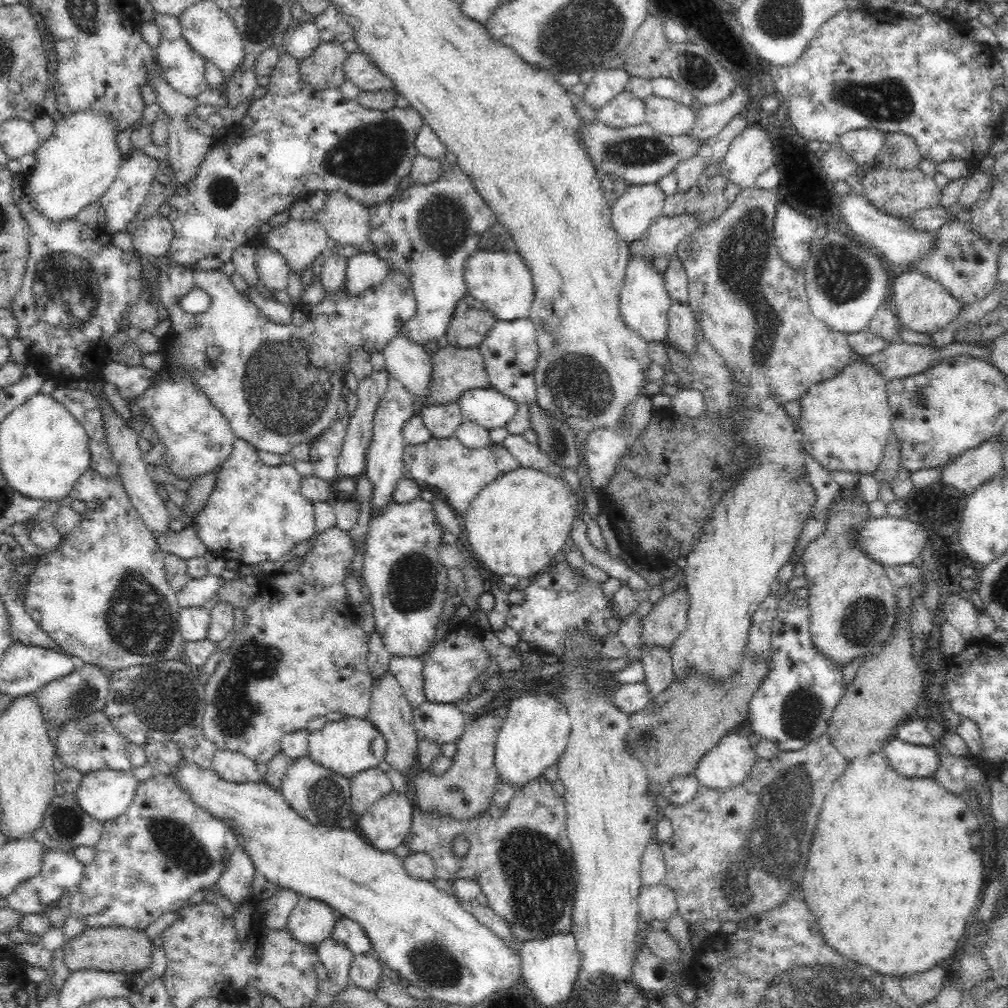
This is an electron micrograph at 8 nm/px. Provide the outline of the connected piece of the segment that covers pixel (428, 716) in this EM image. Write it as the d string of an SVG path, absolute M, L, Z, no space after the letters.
M424 701L413 708L413 727L418 740L424 737L438 744L455 742L464 732L464 714L455 703Z

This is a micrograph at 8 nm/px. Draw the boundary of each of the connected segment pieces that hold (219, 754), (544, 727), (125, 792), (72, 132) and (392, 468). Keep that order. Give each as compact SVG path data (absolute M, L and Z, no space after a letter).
M216 748L211 766L218 776L230 782L264 781L263 776L258 771L256 761L246 757L240 751Z
M525 695L510 701L495 744L494 762L498 778L520 788L542 777L549 766L557 764L570 733L571 718L554 695Z
M95 770L83 774L74 796L80 809L92 818L106 822L128 809L138 783L131 770Z
M79 111L72 115L64 115L63 119L56 123L53 135L42 141L42 144L34 150L36 163L26 175L23 185L23 192L32 208L35 208L50 222L62 222L62 220L75 218L85 206L102 197L116 179L124 158L116 143L116 136L120 130L106 116L92 111Z
M389 377L388 386L381 396L373 418L373 435L366 449L366 476L372 482L373 492L370 500L371 510L382 512L392 500L392 492L397 482L403 477L403 450L405 442L402 436L402 425L418 412L410 391L395 378Z

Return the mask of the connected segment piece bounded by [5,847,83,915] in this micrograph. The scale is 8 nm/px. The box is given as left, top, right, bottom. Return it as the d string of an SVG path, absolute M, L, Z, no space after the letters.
M52 847L44 848L42 868L36 876L20 882L16 888L5 896L7 906L24 914L44 913L51 906L55 906L62 896L78 894L83 879L83 864L69 852Z

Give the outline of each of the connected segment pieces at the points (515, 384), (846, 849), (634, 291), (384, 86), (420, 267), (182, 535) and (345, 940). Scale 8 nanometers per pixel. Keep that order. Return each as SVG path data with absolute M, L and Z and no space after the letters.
M529 318L512 321L497 320L492 330L477 346L484 359L484 370L488 377L489 388L497 390L518 405L528 405L537 400L536 379L533 370L540 354L536 328Z
M883 751L851 759L846 770L832 784L832 790L828 792L825 800L816 832L814 832L806 874L803 876L800 886L804 891L804 899L806 899L808 908L816 915L817 924L825 943L837 950L843 957L846 956L846 959L859 964L859 967L872 969L878 974L899 979L928 972L934 966L947 966L950 958L956 952L958 940L964 934L966 922L972 916L976 902L980 902L982 898L980 892L982 892L982 884L984 884L982 870L982 833L984 830L980 829L980 822L976 819L972 809L958 794L940 788L933 777L901 776L890 768Z
M631 256L619 294L619 309L628 329L649 342L664 342L669 328L668 311L671 300L663 274L654 268L651 258Z
M359 51L348 53L348 58L344 61L344 75L346 81L354 83L362 92L395 89L394 83L380 73L380 70L374 66L374 62Z
M457 161L442 162L442 176L429 184L412 183L406 190L396 192L387 201L368 205L371 224L368 250L385 260L391 270L398 270L410 280L417 310L413 318L400 328L402 335L424 346L430 340L445 336L457 302L467 293L464 265L467 258L479 250L478 242L488 227L496 224L496 214L474 190L471 179Z
M193 526L185 527L180 532L168 532L154 536L156 545L162 553L174 554L183 560L188 561L190 558L204 557L208 549L198 539Z
M346 917L339 918L331 930L332 940L341 942L355 955L371 954L372 945L364 929L355 921Z

